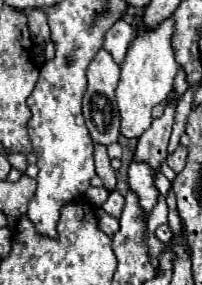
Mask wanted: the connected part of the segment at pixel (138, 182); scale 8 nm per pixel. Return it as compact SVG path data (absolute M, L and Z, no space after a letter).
M130 161L128 183L130 183L130 189L138 195L138 205L142 209L142 217L146 221L148 215L152 213L152 207L156 205L158 195L160 195L154 185L154 169L148 167L148 163Z

